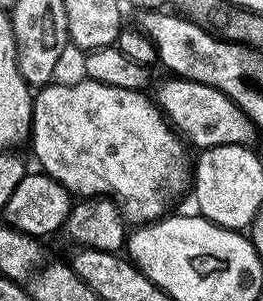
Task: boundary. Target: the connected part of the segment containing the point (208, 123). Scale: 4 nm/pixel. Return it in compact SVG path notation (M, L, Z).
M170 77L167 83L159 82L157 91L156 106L162 112L167 124L179 136L187 135L198 149L238 145L243 142L246 125L241 120L243 114L227 96L181 77Z

